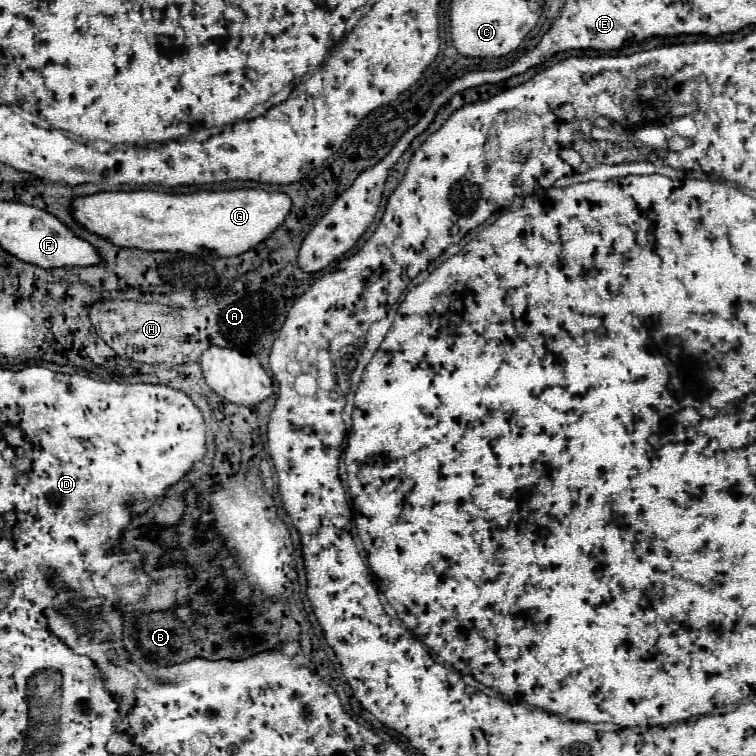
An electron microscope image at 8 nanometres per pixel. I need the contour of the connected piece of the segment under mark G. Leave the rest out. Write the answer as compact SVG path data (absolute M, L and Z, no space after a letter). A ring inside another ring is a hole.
M236 188L236 190L216 190L216 192L204 192L204 190L198 190L198 192L192 192L192 194L172 194L172 192L158 192L158 190L116 190L116 192L98 192L98 194L92 194L92 196L78 196L74 202L72 202L72 216L90 232L94 234L100 234L104 238L108 238L110 242L114 242L116 246L126 246L126 248L142 248L149 252L182 252L186 254L201 253L201 249L216 252L218 256L238 256L238 254L244 254L248 250L252 250L254 246L258 246L266 236L270 236L280 224L282 220L286 218L286 214L290 212L290 198L284 194L284 192L266 192L266 190L260 190L260 188Z

